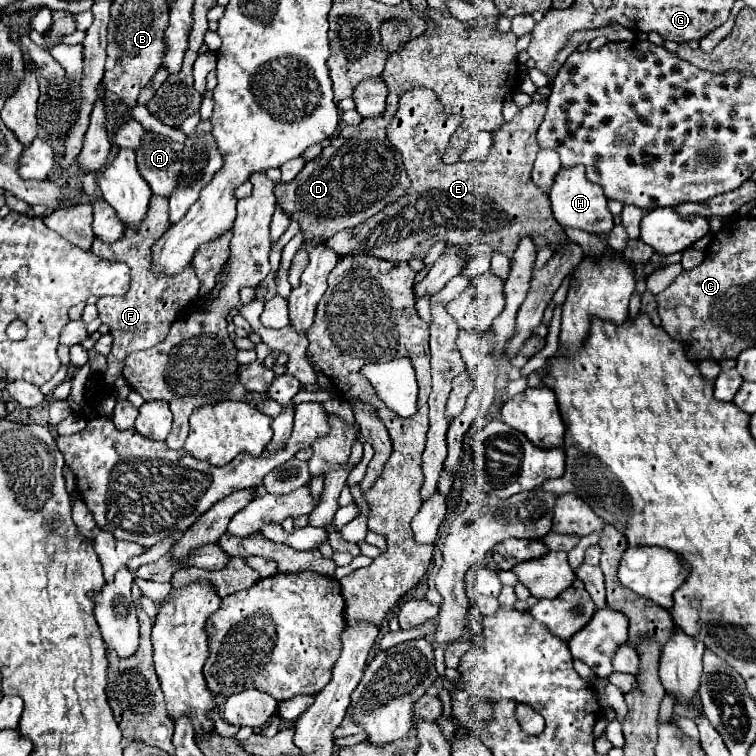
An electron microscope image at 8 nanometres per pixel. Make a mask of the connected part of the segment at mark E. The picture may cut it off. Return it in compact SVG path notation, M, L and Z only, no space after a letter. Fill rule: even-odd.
M416 87L400 97L398 113L388 125L386 135L388 141L400 149L412 187L376 217L336 233L324 245L334 249L338 257L370 255L386 261L424 259L430 247L440 241L448 245L486 243L488 247L498 247L498 251L510 259L522 237L530 237L536 249L548 245L554 253L568 247L564 229L552 217L548 195L530 179L532 163L538 153L536 131L544 119L546 103L532 101L518 111L510 123L494 131L494 145L484 161L458 161L456 165L444 165L442 153L446 145L442 145L442 141L434 143L434 137L442 137L442 131L438 131L442 129L442 113L444 105L436 99L436 93L426 87Z

